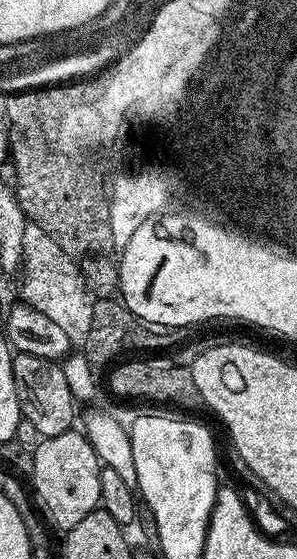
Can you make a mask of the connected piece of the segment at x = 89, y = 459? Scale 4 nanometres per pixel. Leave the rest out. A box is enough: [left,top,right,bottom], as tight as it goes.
[30,430,102,534]

